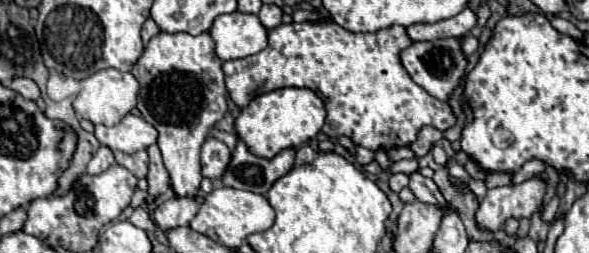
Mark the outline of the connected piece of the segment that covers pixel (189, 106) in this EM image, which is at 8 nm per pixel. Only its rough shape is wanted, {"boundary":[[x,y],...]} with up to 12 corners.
{"boundary":[[159,33],[131,73],[175,195],[227,111],[211,35]]}

